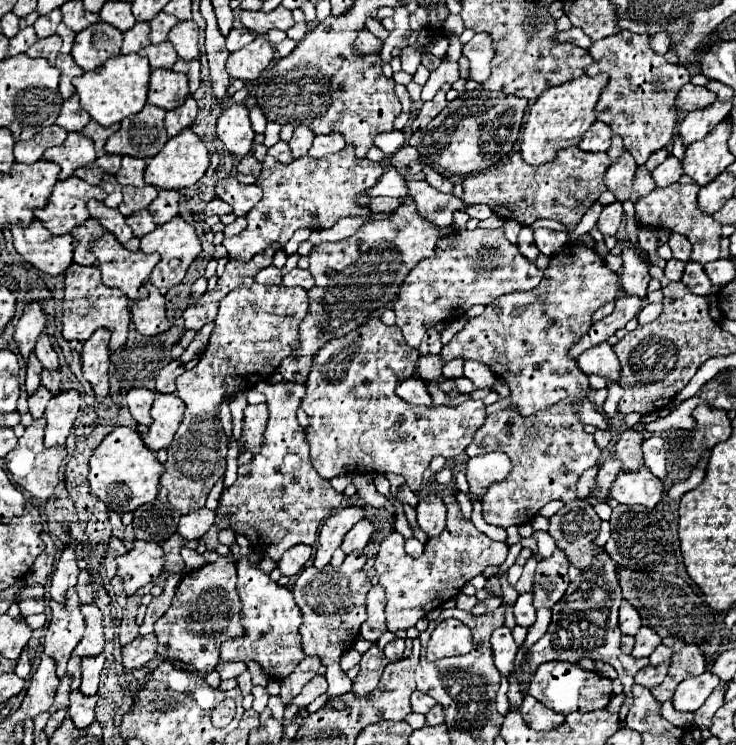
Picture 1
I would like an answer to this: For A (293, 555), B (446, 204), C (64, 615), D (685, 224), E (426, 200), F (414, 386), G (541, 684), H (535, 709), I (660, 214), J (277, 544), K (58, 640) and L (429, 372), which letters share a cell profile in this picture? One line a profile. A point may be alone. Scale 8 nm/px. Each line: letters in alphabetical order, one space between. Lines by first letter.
A
B E
C K
D I
F
G
H
J
L

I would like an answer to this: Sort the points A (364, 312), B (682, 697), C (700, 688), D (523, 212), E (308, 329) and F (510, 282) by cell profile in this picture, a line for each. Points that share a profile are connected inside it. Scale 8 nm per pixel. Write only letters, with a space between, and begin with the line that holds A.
A E
B C
D
F

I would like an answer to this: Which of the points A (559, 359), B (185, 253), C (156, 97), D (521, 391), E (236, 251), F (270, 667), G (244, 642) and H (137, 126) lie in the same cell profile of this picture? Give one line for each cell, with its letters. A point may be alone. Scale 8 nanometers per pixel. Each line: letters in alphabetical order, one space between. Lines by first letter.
A D
B
C
E
F G
H

